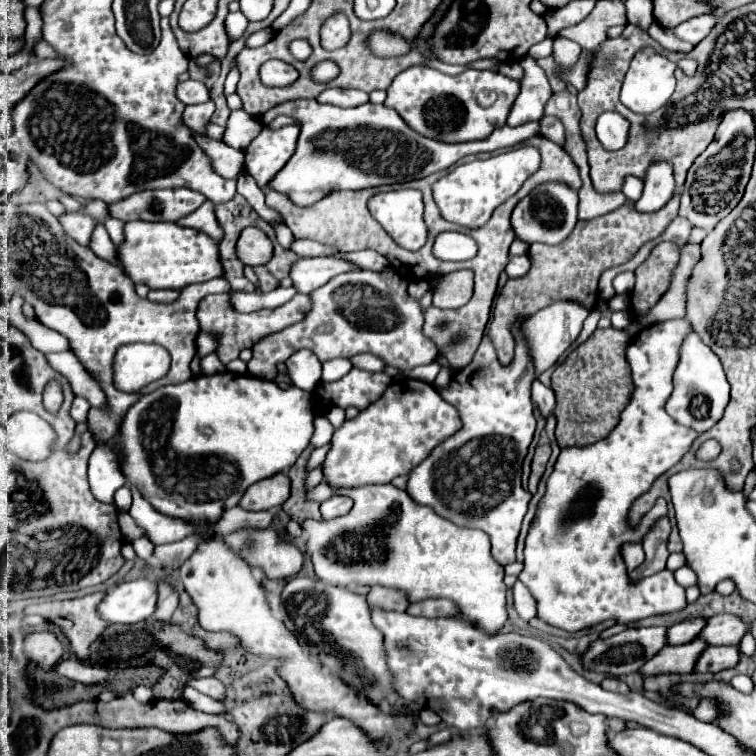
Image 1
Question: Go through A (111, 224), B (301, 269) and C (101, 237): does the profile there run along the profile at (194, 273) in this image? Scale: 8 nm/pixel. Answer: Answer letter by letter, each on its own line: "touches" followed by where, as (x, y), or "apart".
A: touches (123, 235)
B: apart
C: touches (117, 255)

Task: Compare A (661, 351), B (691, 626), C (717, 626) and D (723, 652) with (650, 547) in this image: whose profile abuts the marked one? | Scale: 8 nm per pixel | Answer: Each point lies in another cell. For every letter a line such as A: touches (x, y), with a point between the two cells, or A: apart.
A: touches (643, 577)
B: apart
C: apart
D: apart

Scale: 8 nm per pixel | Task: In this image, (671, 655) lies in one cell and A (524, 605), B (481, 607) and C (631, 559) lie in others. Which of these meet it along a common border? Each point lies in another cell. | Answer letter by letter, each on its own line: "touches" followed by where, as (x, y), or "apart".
A: apart
B: apart
C: apart

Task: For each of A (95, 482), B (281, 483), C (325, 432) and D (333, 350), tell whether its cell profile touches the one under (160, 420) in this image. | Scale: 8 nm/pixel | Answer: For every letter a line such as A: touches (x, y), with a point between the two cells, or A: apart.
A: touches (121, 470)
B: touches (258, 481)
C: touches (313, 430)
D: touches (262, 378)

